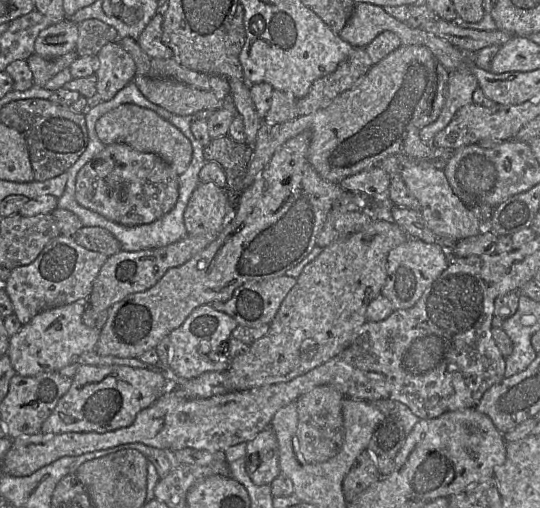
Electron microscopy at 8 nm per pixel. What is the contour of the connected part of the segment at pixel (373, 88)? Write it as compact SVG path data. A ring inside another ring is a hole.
M401 45L379 63L373 65L352 88L338 95L328 106L308 115L283 123L262 121L252 146L252 158L243 179L243 190L250 186L268 165L274 153L289 139L304 131L311 132L307 158L319 176L332 183L357 174L392 155L406 155L409 159L423 159L433 154L434 147L423 143L416 122L425 109L429 96L437 85L437 60L432 52L421 45Z

